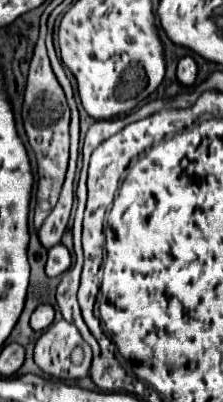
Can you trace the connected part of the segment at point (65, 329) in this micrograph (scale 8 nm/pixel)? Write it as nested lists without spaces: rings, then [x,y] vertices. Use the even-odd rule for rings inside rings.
[[[55,322],[51,324],[35,344],[35,364],[53,378],[61,380],[79,380],[89,374],[91,368],[91,346],[83,340],[81,332],[73,322]],[[75,346],[81,346],[85,358],[79,364],[73,364],[71,354]]]

